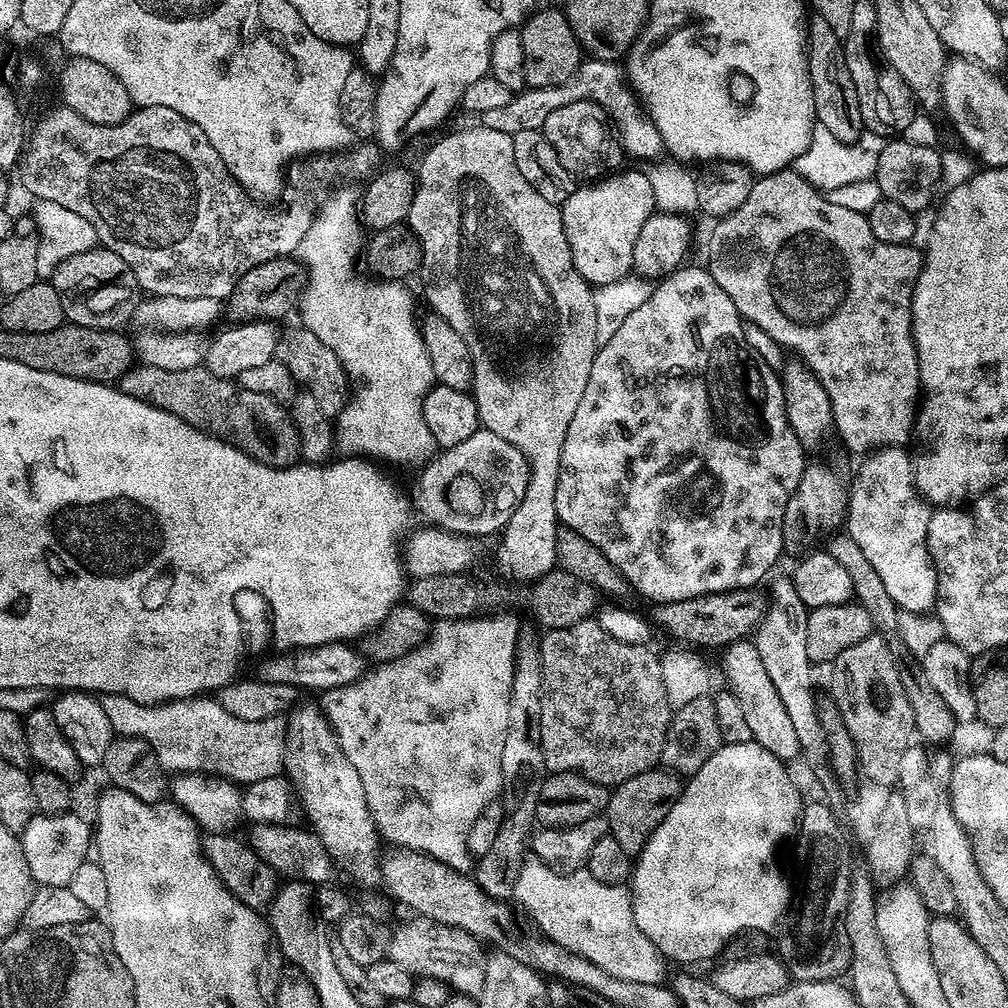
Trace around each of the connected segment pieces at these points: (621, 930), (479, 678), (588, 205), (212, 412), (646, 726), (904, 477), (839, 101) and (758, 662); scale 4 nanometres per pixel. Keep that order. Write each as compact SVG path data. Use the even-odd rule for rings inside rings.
M530 856L515 882L513 899L524 908L532 908L543 937L555 947L583 957L622 981L642 985L663 981L663 959L646 934L639 930L627 887L599 882L587 868L560 873Z
M493 614L487 618L469 618L467 620L442 620L435 625L427 643L421 648L414 649L397 660L379 663L373 673L345 688L331 688L323 693L322 711L327 717L332 731L336 733L340 749L350 758L354 770L358 770L358 778L362 778L362 790L366 794L366 802L370 814L374 818L376 828L381 837L388 840L400 850L420 852L423 856L442 862L456 872L467 873L474 864L474 853L468 846L468 835L474 826L478 814L489 803L495 801L500 795L500 787L506 784L502 774L502 748L506 742L508 729L508 703L512 697L512 683L516 670L516 642L520 639L522 625L508 614Z
M624 171L577 187L560 209L576 269L593 286L613 284L633 271L634 244L646 218L657 211L647 171Z
M136 366L118 381L118 387L128 396L182 418L182 422L223 440L266 466L289 468L301 459L300 432L285 405L274 403L266 394L246 390L235 379L215 376L207 367L177 372Z
M589 618L574 626L565 628L549 628L539 637L540 669L542 670L542 726L540 727L540 745L544 755L544 766L549 773L580 772L599 784L615 786L634 778L634 774L642 774L646 770L657 767L661 763L660 755L666 742L668 727L672 721L674 709L668 705L666 685L662 683L662 666L660 656L651 652L648 646L630 646L626 642L618 642L618 638L610 638L606 630L595 619Z
M903 447L883 448L867 457L868 460L856 472L852 488L847 489L846 531L858 542L862 554L874 566L878 578L886 585L886 594L894 598L897 609L906 612L928 614L936 607L936 565L928 548L928 531L933 509L921 495L916 484L916 469L913 457L904 453Z
M812 14L809 17L806 20L806 51L810 86L814 94L815 123L826 126L835 138L850 143L859 139L865 127L862 110L858 106L858 90L854 90L854 78L850 78L850 70L846 66L844 42L821 16Z
M751 639L740 640L723 649L722 656L724 656L724 672L728 675L727 685L738 698L738 702L742 702L742 710L746 714L746 722L750 725L753 740L758 746L770 750L770 754L774 754L774 758L780 761L799 761L801 753L797 733L789 715L786 714L778 691L774 688L765 667L762 666L762 659L759 658L755 643Z

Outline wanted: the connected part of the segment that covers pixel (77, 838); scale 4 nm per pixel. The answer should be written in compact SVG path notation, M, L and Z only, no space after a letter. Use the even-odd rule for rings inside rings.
M37 814L24 827L20 836L20 845L26 854L26 866L30 866L32 879L40 886L58 886L63 888L70 882L74 870L89 859L94 844L94 832L80 816L71 814Z

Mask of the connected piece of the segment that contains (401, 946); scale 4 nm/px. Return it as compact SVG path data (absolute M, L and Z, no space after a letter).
M411 919L393 931L388 959L398 962L398 966L406 966L413 977L436 978L448 985L453 993L479 997L486 982L486 952L483 952L481 941L475 940L466 930L442 922Z

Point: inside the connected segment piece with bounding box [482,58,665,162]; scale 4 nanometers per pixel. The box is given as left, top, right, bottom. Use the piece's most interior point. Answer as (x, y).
(598, 80)

